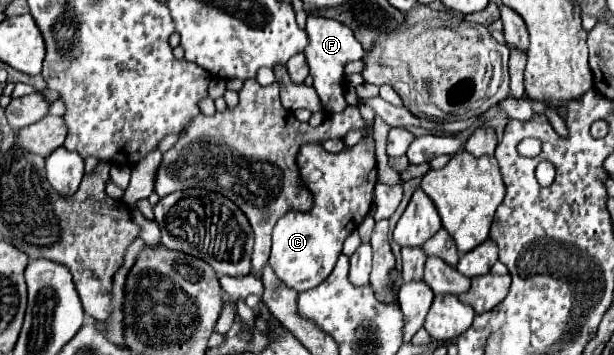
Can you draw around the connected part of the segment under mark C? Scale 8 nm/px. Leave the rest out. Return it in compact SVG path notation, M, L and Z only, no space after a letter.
M362 137L354 147L344 147L340 153L328 153L322 145L304 145L298 167L304 185L314 195L314 207L308 213L290 211L284 215L284 225L273 229L268 263L286 287L308 291L332 273L344 239L362 223L372 205L376 185L374 137Z

